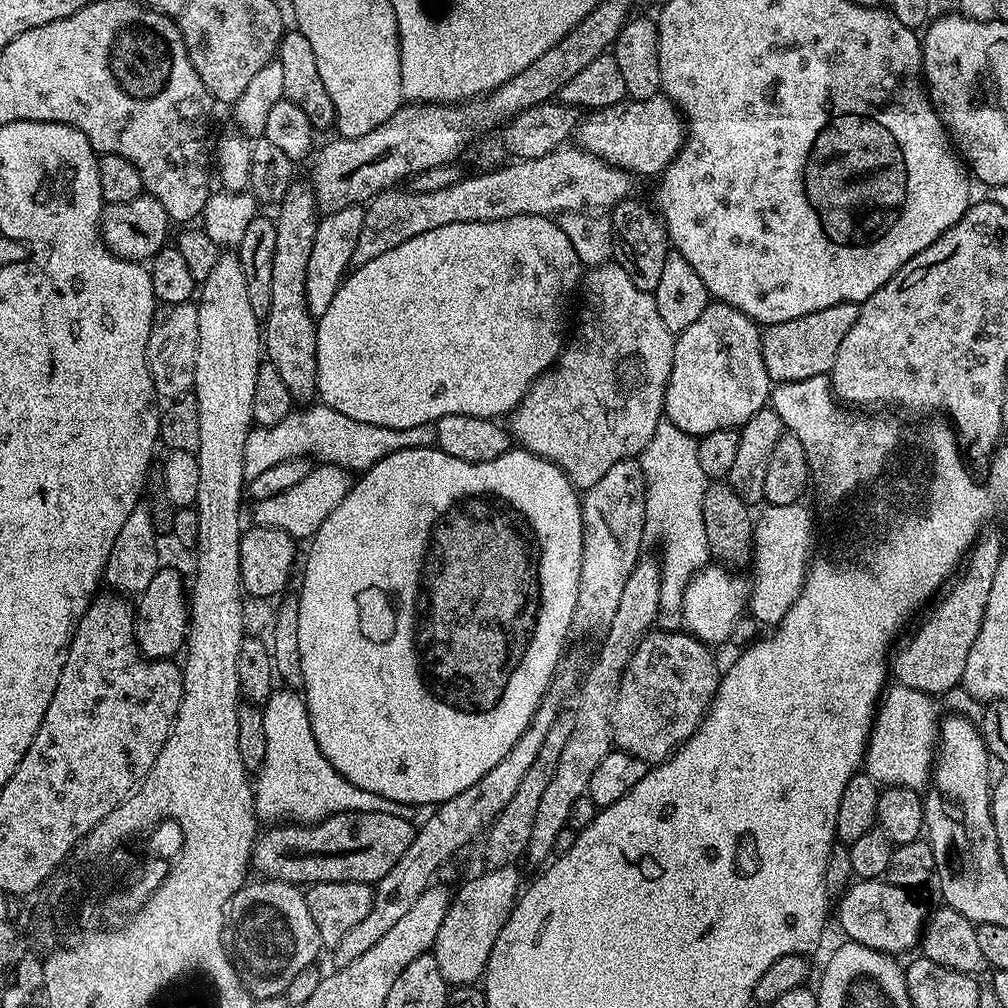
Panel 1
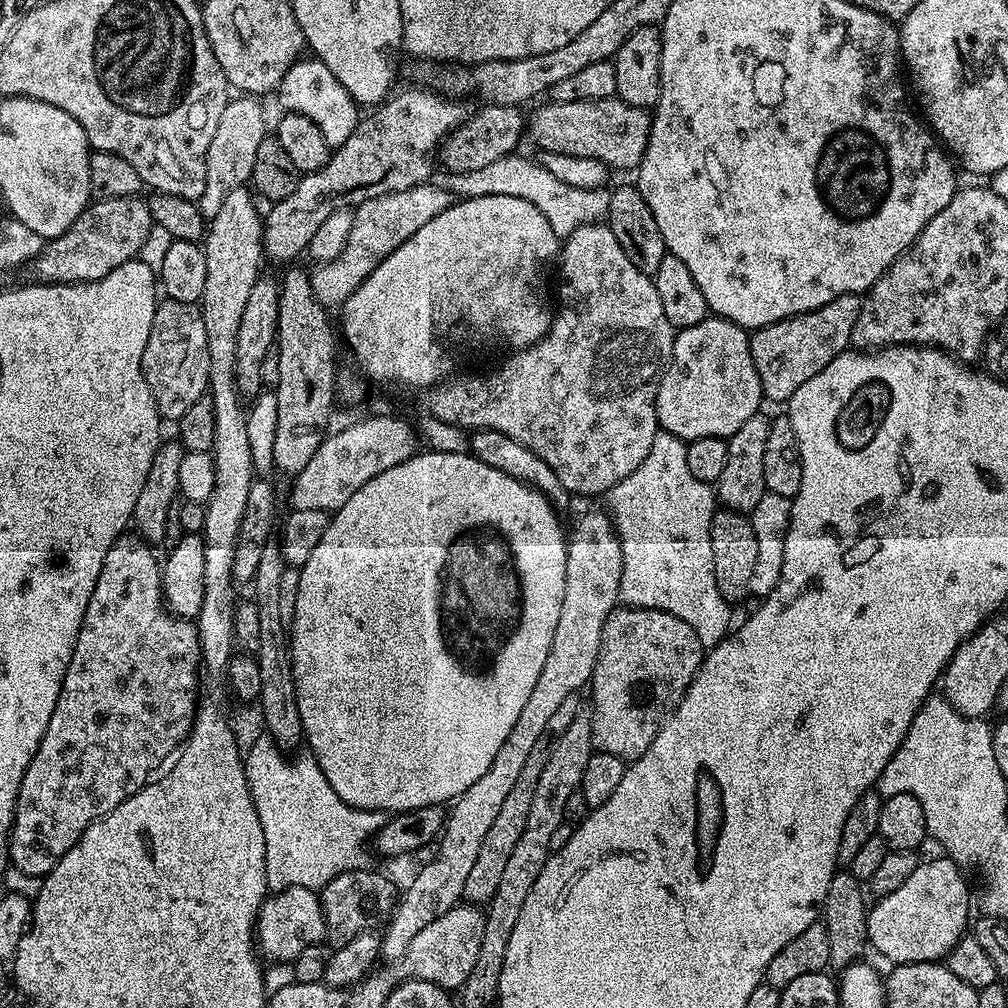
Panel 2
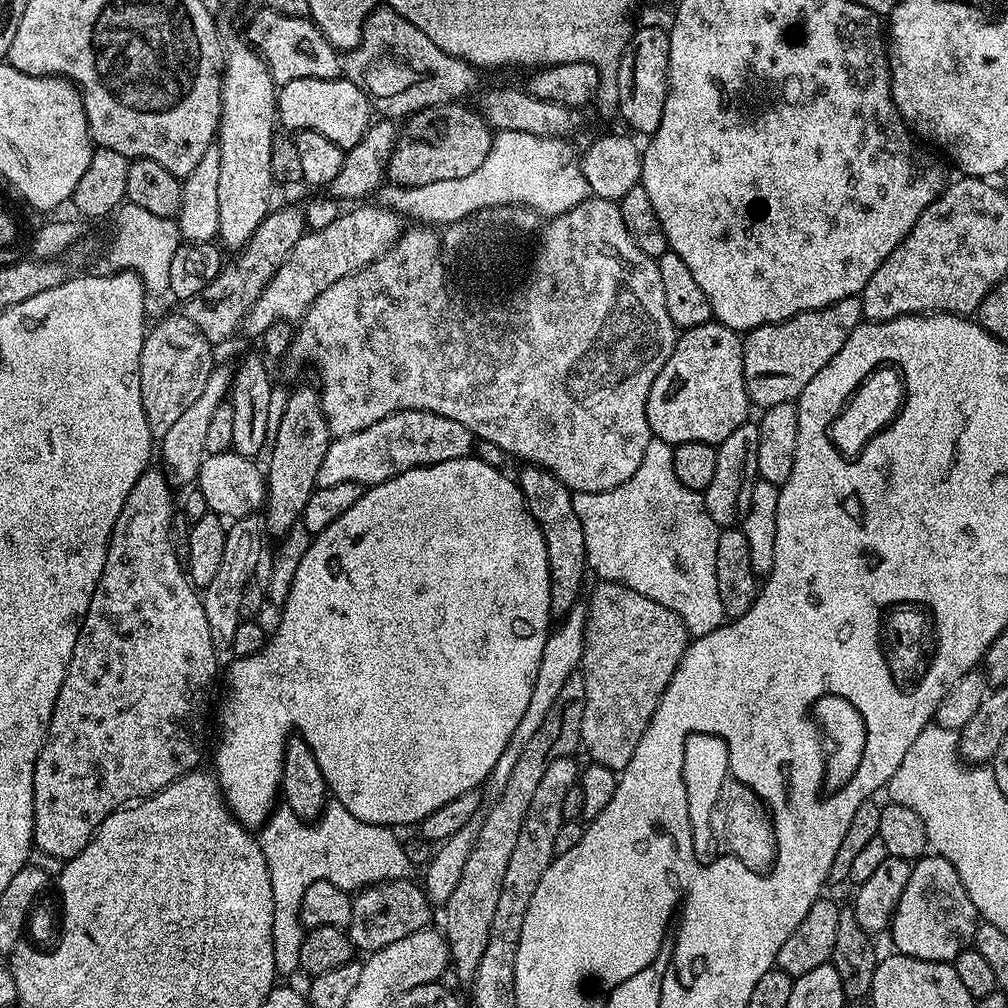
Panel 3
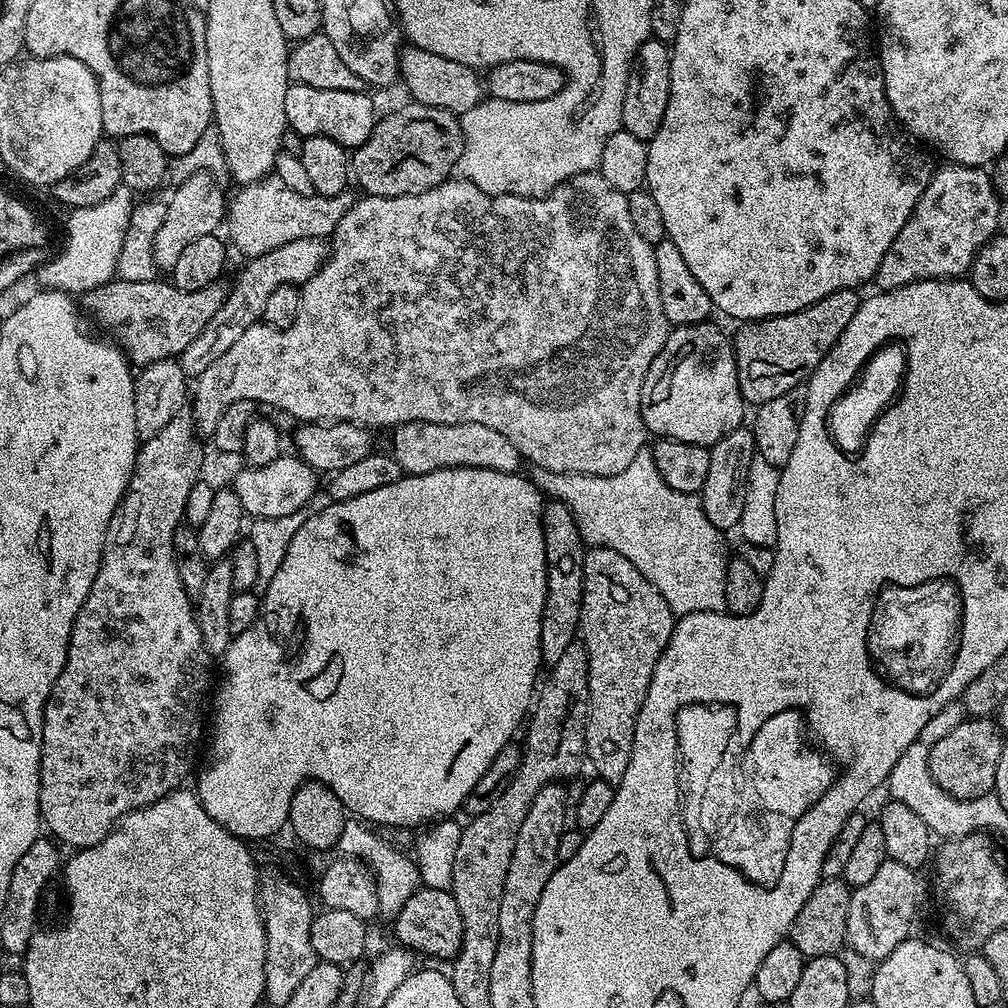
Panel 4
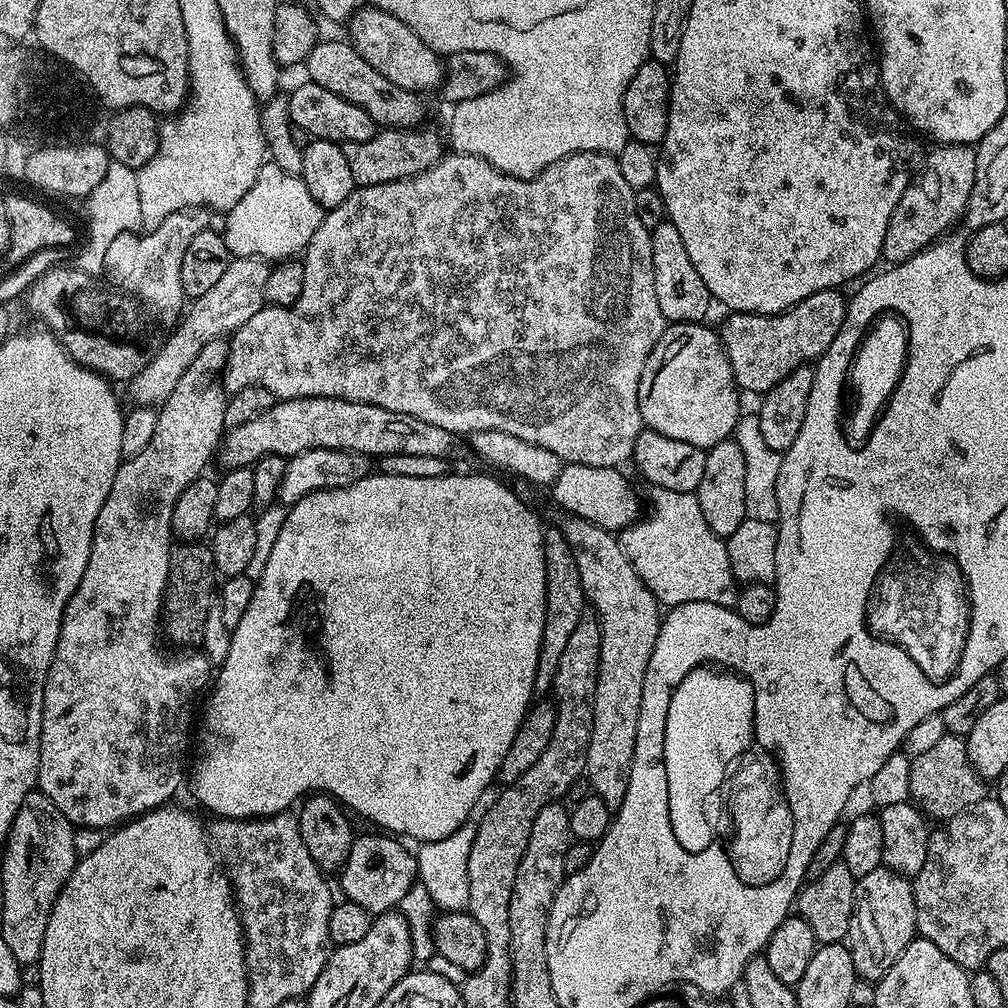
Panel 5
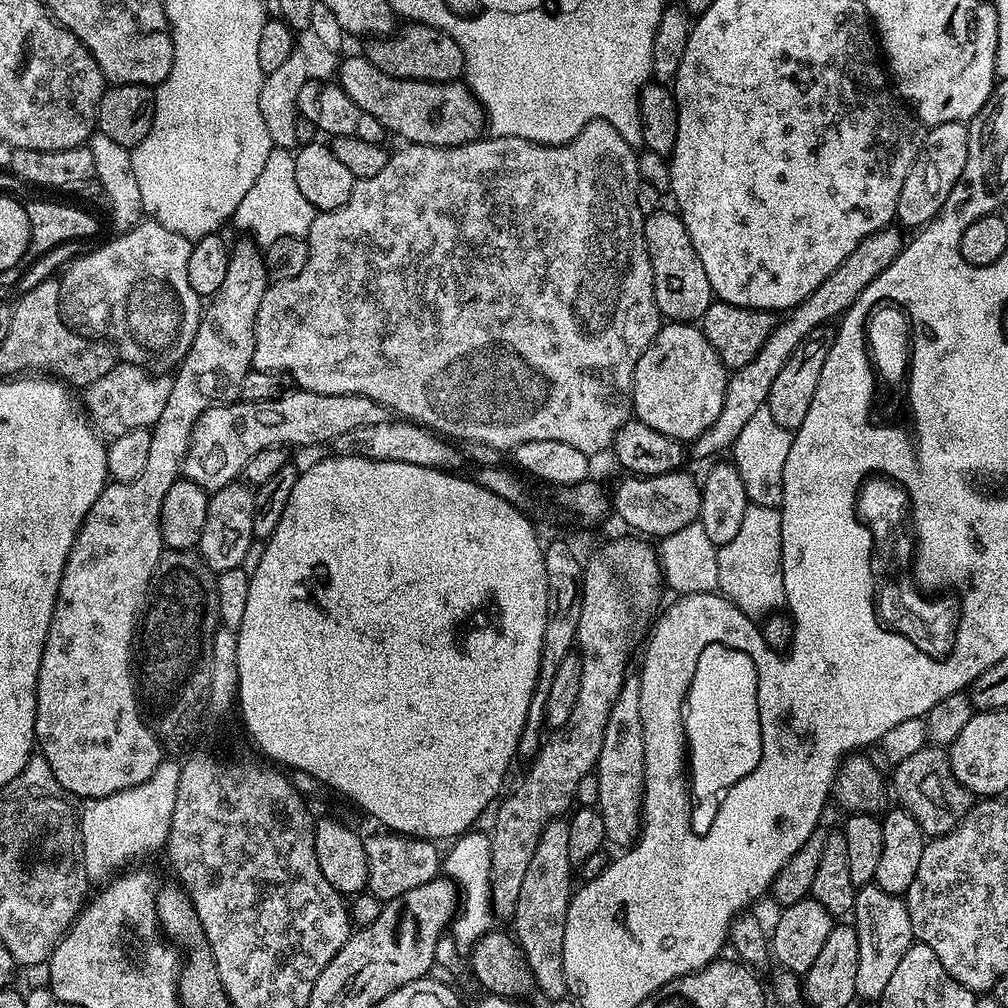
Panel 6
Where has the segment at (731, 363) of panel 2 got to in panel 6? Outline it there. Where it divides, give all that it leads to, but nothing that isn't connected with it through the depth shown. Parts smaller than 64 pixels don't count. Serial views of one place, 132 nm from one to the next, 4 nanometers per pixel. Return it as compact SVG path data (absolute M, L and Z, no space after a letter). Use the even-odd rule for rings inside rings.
M668 322L660 333L646 346L638 366L634 366L634 386L632 387L632 411L635 419L654 426L671 440L693 442L718 418L722 411L722 398L726 398L729 369L725 368L720 355L710 346L703 331L692 322Z

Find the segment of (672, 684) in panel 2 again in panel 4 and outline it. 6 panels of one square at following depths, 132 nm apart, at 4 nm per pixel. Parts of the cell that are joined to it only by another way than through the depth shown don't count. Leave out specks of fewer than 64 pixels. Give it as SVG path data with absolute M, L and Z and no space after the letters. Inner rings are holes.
M589 547L584 553L584 593L580 603L579 639L588 651L588 721L584 731L584 750L587 763L599 779L610 785L622 782L626 766L630 766L630 750L634 742L634 726L652 681L654 666L672 637L674 617L666 598L634 566L622 558L618 550Z

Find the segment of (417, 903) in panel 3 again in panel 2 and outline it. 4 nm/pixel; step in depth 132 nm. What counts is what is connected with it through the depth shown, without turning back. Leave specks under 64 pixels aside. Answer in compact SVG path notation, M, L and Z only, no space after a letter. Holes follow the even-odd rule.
M356 868L352 872L338 874L327 886L319 889L322 914L326 922L326 940L333 949L346 946L360 932L375 929L391 917L398 903L398 888L380 872L368 868Z

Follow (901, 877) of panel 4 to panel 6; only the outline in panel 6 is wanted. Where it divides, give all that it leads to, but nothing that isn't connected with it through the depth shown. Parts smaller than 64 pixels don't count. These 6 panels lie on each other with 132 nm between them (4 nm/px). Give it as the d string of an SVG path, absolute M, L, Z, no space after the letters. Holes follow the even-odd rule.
M873 882L857 887L855 916L854 927L858 934L858 974L854 974L856 995L861 1001L879 1001L898 962L902 962L902 954L906 954L914 942L908 906L901 897L886 894L886 890Z

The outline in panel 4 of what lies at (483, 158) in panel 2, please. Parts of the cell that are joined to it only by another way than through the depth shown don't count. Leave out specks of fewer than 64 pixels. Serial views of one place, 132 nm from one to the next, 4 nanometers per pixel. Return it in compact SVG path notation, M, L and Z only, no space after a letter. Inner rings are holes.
M407 102L401 108L388 112L377 119L374 130L362 146L358 146L350 156L350 176L360 183L359 191L370 196L405 196L406 194L422 194L426 190L434 190L443 180L455 173L458 158L462 158L464 135L460 120L445 108L422 106L415 102Z

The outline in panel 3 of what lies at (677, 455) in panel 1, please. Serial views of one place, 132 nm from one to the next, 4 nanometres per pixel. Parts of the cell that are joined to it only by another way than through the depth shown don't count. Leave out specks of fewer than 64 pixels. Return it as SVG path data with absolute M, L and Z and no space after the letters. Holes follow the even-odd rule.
M653 438L642 454L642 466L630 474L622 486L601 492L573 492L574 511L582 522L582 534L586 538L587 567L597 572L600 580L610 580L630 586L646 598L654 598L658 606L674 610L688 627L689 637L705 636L725 623L722 598L718 594L718 538L721 528L710 518L703 495L678 482L674 474L673 445Z

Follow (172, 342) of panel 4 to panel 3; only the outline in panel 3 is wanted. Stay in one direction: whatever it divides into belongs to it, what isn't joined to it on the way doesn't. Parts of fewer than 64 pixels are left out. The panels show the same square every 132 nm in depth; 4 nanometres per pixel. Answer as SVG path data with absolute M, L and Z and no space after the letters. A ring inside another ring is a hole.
M273 207L258 226L258 230L254 230L252 237L244 243L244 247L233 255L236 257L221 267L214 282L210 282L206 290L202 290L198 296L187 301L187 315L200 327L201 334L212 345L220 346L223 340L228 340L235 332L241 331L250 306L254 306L258 294L266 290L270 278L278 274L278 266L286 262L290 250L294 250L298 238L302 238L305 231L306 221L299 207L297 209Z

